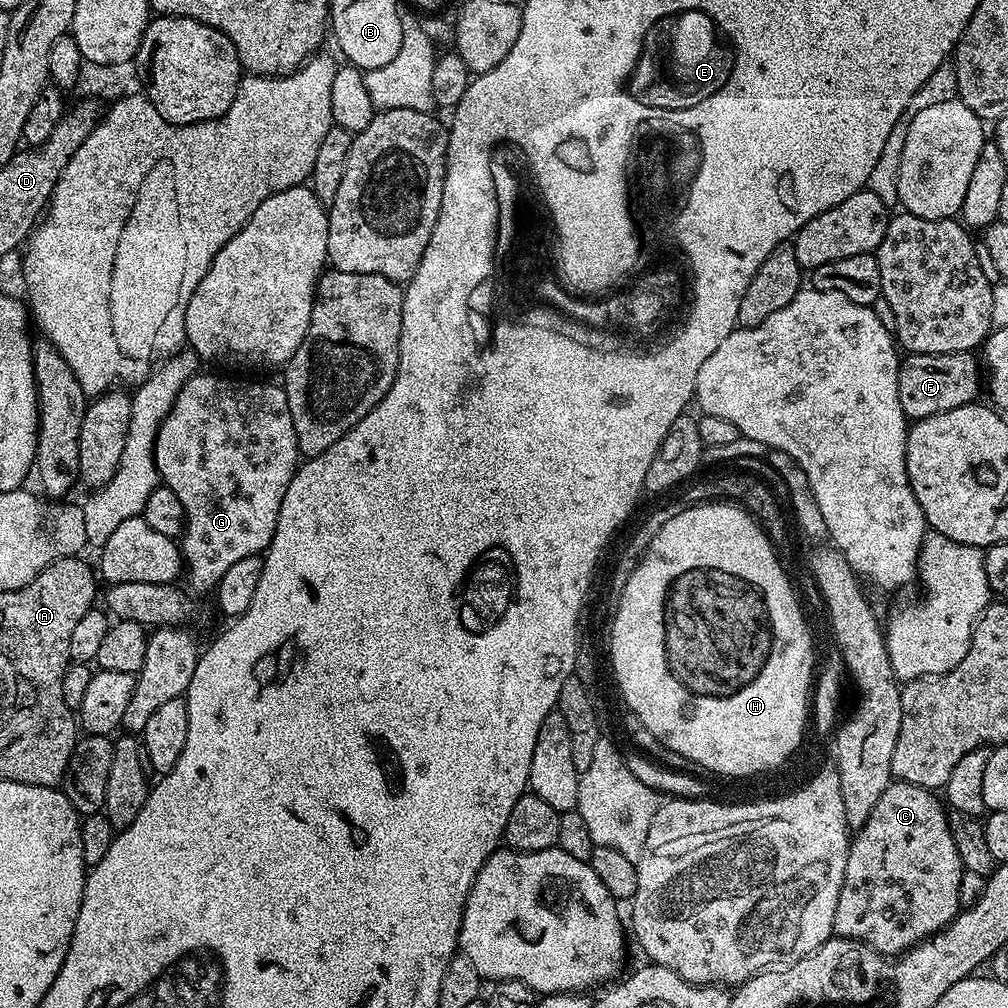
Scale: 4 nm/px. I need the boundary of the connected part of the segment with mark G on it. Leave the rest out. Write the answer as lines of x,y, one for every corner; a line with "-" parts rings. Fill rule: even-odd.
197,374
182,386
170,414
160,424
154,446
159,479
182,502
184,530
178,543
186,565
187,587
193,593
211,593
234,562
267,552
278,526
282,498
286,498
286,490
302,460
283,383
204,375

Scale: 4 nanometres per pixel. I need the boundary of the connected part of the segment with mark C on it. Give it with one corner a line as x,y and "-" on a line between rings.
896,780
888,785
887,790
882,794
882,798
878,798
878,802
875,803
874,810
870,810
870,816
866,818
864,825
855,829
854,835
851,837
848,846
848,857
846,858
846,874
842,882
842,890
838,894
838,906
834,909
832,931
837,937
869,944
874,951
880,952
886,957
895,958
907,952
908,949
915,948
916,945
921,944
923,940
928,939
936,932
941,932
943,928
947,928
957,914
962,911
958,890
962,886
964,873
965,869
958,854
958,847
955,846
954,838
951,836
949,813
942,803
941,797
935,791
922,786
908,784
905,780

